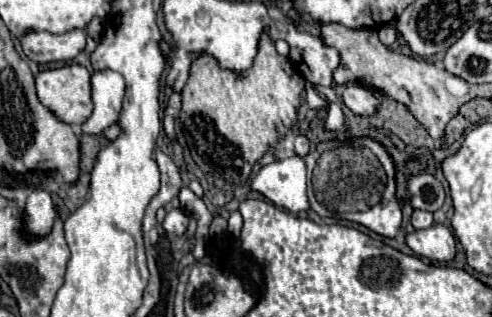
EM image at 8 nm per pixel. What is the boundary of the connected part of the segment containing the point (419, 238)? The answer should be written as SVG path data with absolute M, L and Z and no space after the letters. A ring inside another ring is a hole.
M433 224L425 230L413 230L405 236L407 246L429 260L445 262L455 256L455 238L443 224Z

